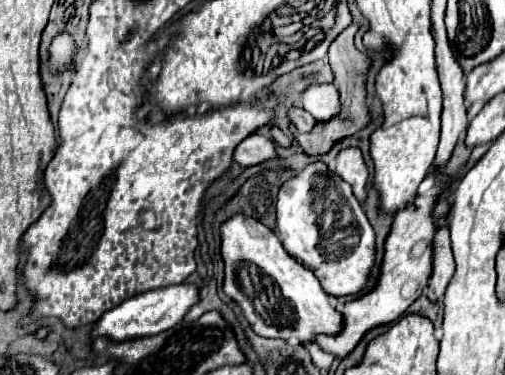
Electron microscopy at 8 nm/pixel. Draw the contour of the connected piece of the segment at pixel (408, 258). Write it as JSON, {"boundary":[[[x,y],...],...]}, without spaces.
{"boundary":[[[459,170],[457,174],[443,174],[435,180],[425,179],[417,191],[417,203],[413,203],[413,207],[407,207],[405,211],[399,211],[393,217],[391,231],[385,239],[381,271],[379,271],[379,279],[377,279],[375,287],[371,291],[367,291],[365,295],[345,303],[345,309],[341,311],[341,315],[343,315],[341,331],[337,335],[317,335],[315,345],[319,345],[319,349],[323,349],[339,359],[345,357],[347,353],[353,351],[353,347],[359,343],[359,339],[365,335],[365,331],[369,331],[375,325],[383,325],[383,323],[399,319],[403,315],[403,311],[421,295],[421,291],[429,279],[429,259],[431,259],[429,239],[433,237],[431,213],[439,198],[439,193],[443,189],[453,191],[454,183],[461,180],[461,175],[465,175],[465,171]]]}

